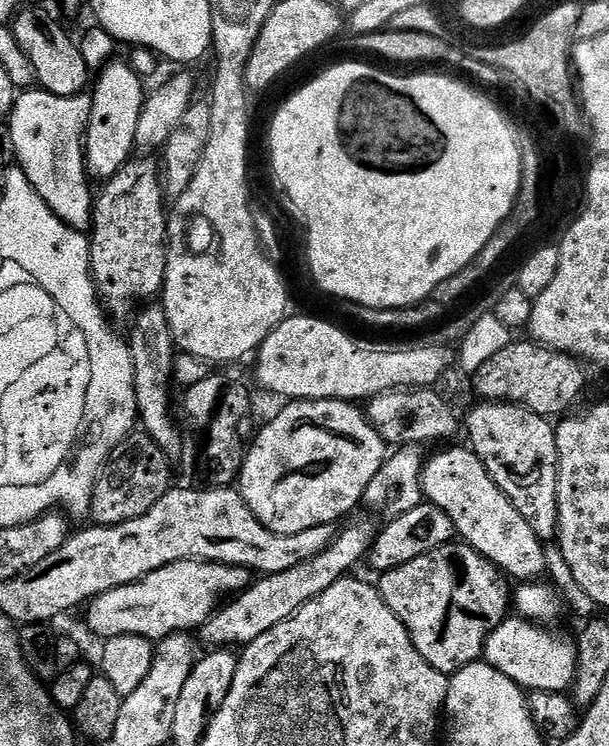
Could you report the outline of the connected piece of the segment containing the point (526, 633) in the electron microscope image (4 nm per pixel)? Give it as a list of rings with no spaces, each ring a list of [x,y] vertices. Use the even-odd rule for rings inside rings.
[[[527,618],[503,620],[490,634],[483,659],[491,668],[506,674],[520,688],[532,692],[567,693],[576,678],[576,665],[580,663],[578,644],[573,637],[571,640],[548,628],[551,627]]]

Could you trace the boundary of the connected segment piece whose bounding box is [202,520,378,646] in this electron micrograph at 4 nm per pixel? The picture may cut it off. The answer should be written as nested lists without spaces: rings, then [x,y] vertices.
[[[360,520],[357,524],[349,526],[345,532],[341,531],[333,540],[331,546],[322,550],[322,554],[310,556],[301,560],[298,566],[294,566],[285,572],[273,572],[259,577],[260,581],[231,599],[228,608],[221,607],[213,615],[207,624],[203,625],[202,634],[207,640],[213,640],[216,646],[247,646],[253,644],[262,634],[274,630],[282,622],[289,620],[304,604],[310,603],[315,596],[320,596],[334,582],[345,579],[348,572],[360,559],[362,561],[372,551],[378,535],[378,525],[372,520]]]

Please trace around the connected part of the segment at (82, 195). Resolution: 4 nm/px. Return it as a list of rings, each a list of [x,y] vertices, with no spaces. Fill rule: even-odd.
[[[39,86],[21,91],[10,113],[10,144],[16,147],[19,167],[56,216],[81,230],[94,220],[94,188],[92,192],[88,185],[90,169],[86,159],[86,133],[91,118],[91,95],[59,96]]]

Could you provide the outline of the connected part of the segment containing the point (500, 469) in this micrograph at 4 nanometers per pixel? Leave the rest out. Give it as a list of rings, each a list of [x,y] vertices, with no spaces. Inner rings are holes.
[[[485,400],[483,402],[476,402],[476,405],[468,412],[468,420],[466,416],[466,432],[468,428],[468,436],[470,447],[475,452],[476,457],[480,459],[486,466],[488,473],[494,478],[494,482],[503,490],[510,498],[510,502],[518,510],[518,514],[522,514],[522,518],[526,518],[526,522],[530,522],[530,526],[534,530],[534,534],[538,534],[538,538],[545,542],[555,541],[558,536],[558,529],[560,527],[560,510],[558,502],[558,478],[560,477],[560,455],[558,454],[558,442],[556,441],[556,430],[551,419],[542,417],[536,412],[532,412],[529,408],[524,407],[523,404],[512,404],[502,400]]]

